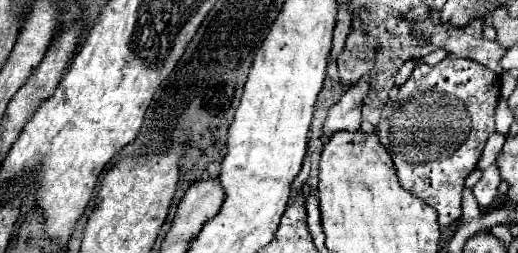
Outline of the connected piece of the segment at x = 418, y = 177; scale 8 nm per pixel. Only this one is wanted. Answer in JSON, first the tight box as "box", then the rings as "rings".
{"box":[378,54,500,226],"rings":[[[448,54],[436,66],[420,64],[400,86],[398,96],[390,100],[378,124],[378,136],[394,160],[400,184],[418,194],[438,212],[440,226],[448,226],[462,216],[462,192],[466,176],[476,168],[488,136],[494,132],[494,108],[500,98],[500,76],[486,66]]]}

